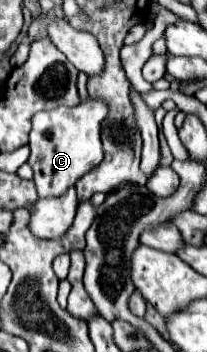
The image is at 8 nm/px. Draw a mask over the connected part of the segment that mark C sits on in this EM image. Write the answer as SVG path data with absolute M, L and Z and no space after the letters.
M87 97L75 107L55 107L33 115L33 129L29 133L31 157L27 163L33 169L33 181L39 197L63 195L67 187L75 185L79 177L103 161L101 123L107 117L107 111L109 107L103 99Z

